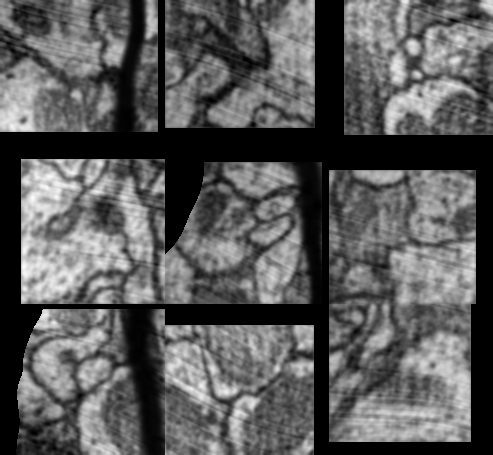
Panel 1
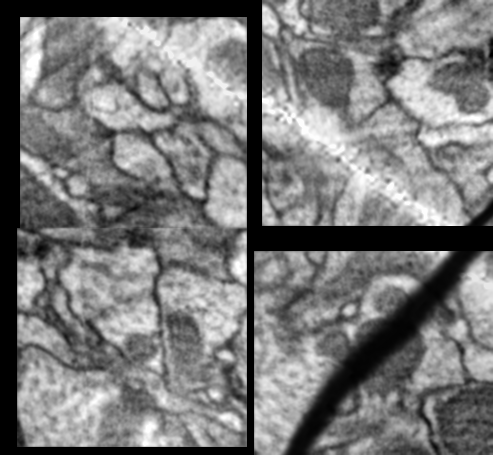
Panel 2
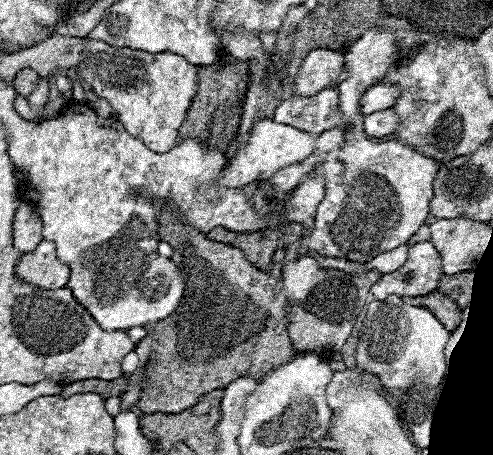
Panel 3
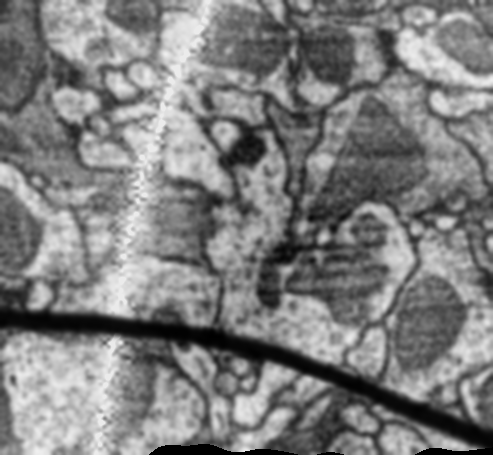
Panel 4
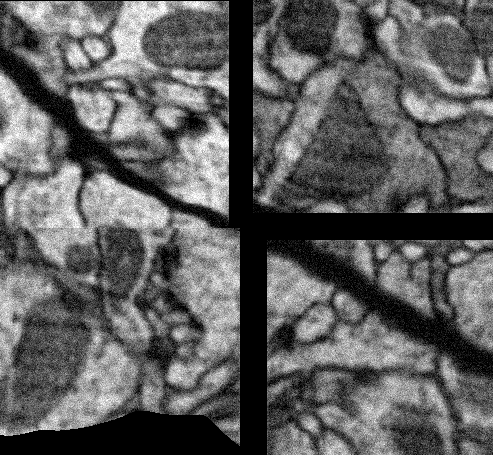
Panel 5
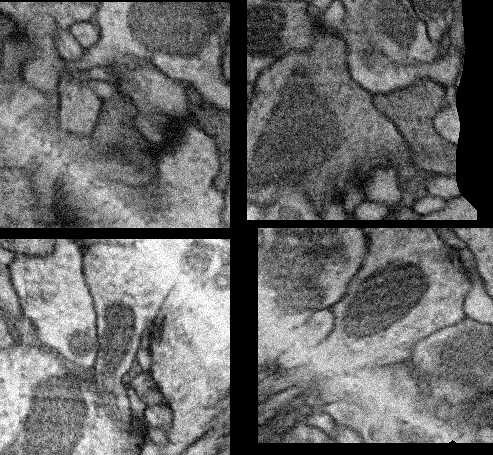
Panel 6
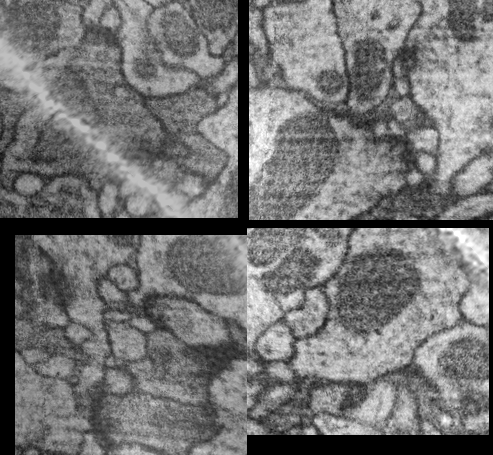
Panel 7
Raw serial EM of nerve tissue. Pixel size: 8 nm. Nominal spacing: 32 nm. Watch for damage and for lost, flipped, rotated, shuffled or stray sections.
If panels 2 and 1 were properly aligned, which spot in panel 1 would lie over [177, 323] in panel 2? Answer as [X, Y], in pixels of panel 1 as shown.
[467, 223]

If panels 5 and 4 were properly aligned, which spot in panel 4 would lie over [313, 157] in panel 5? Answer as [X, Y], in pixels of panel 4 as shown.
[346, 160]

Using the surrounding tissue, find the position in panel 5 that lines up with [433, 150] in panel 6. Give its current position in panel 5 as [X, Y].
[468, 180]

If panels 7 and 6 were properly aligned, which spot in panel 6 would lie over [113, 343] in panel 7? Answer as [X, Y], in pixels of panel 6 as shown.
[63, 110]

